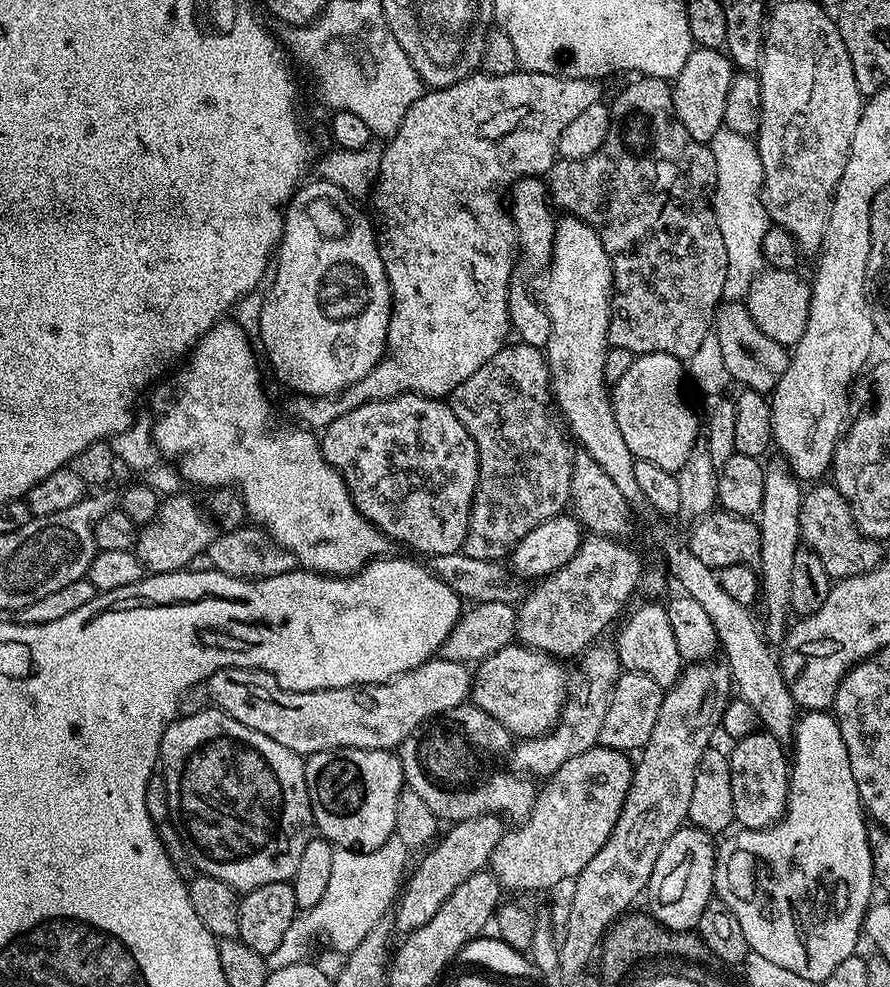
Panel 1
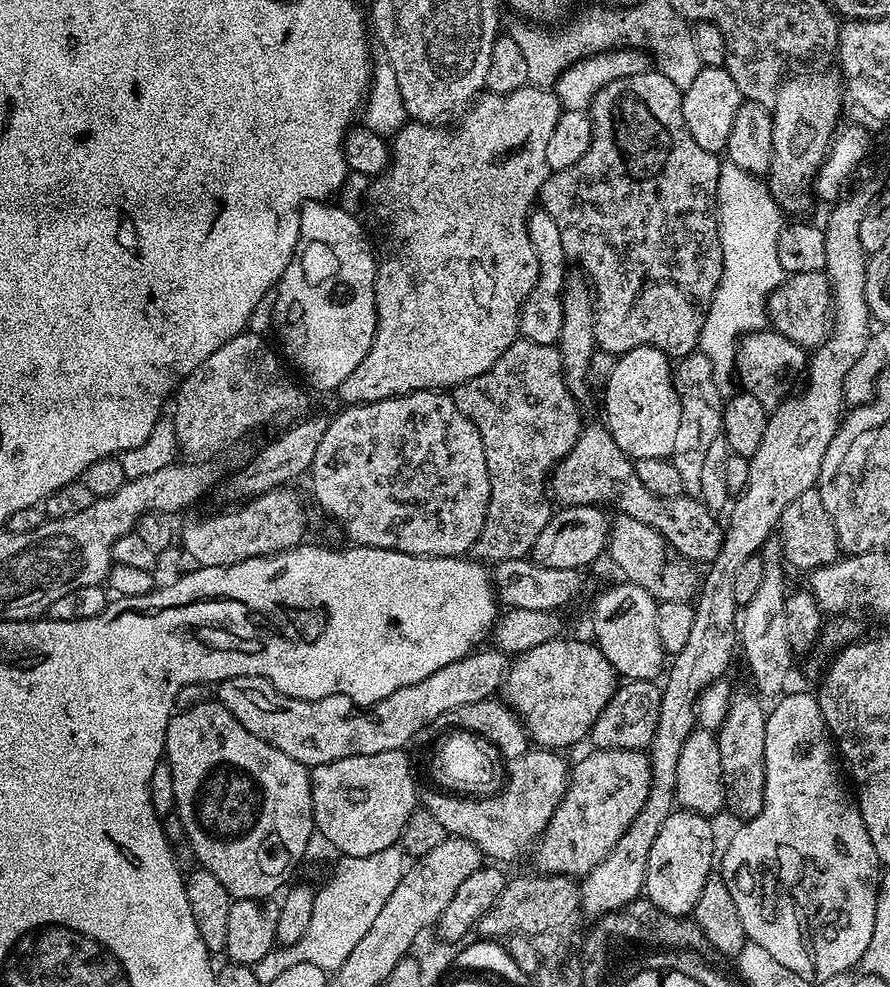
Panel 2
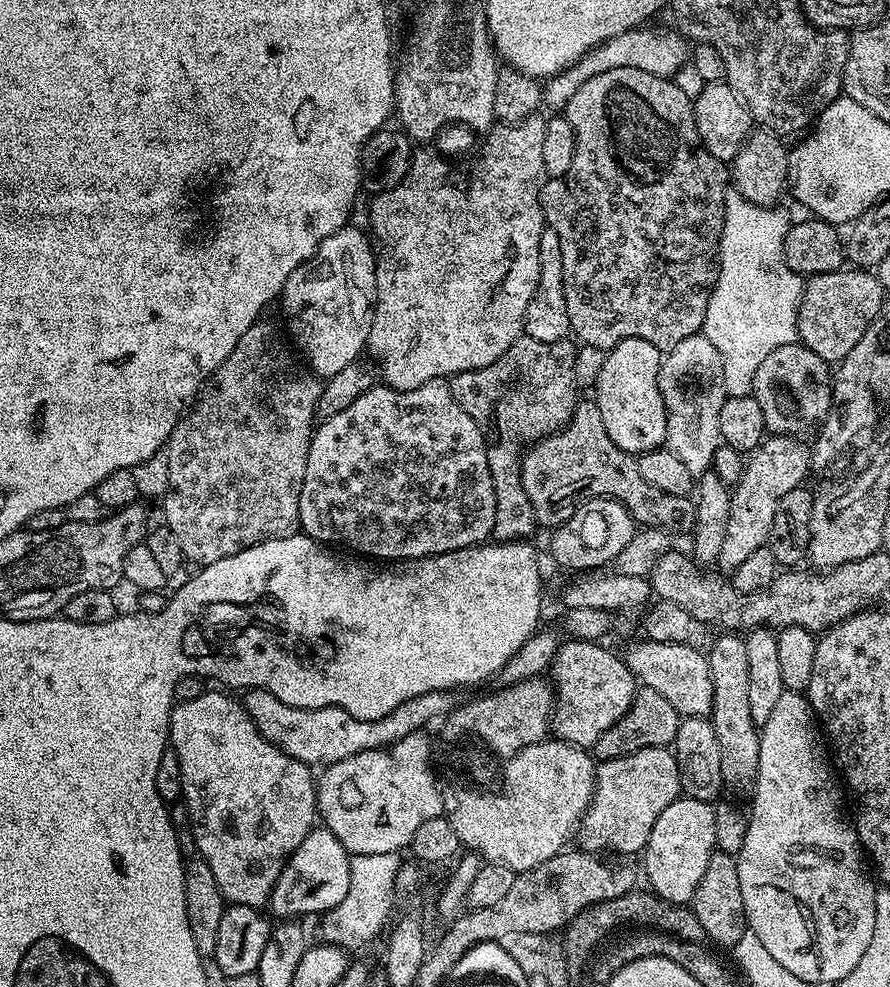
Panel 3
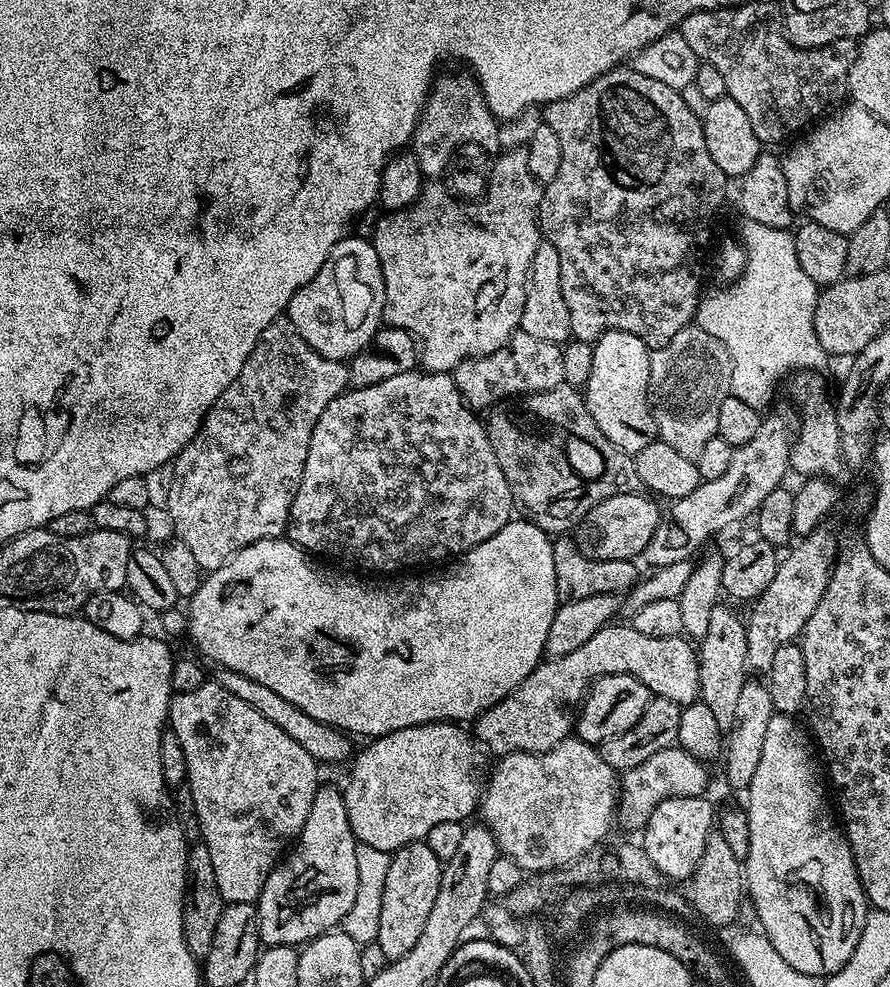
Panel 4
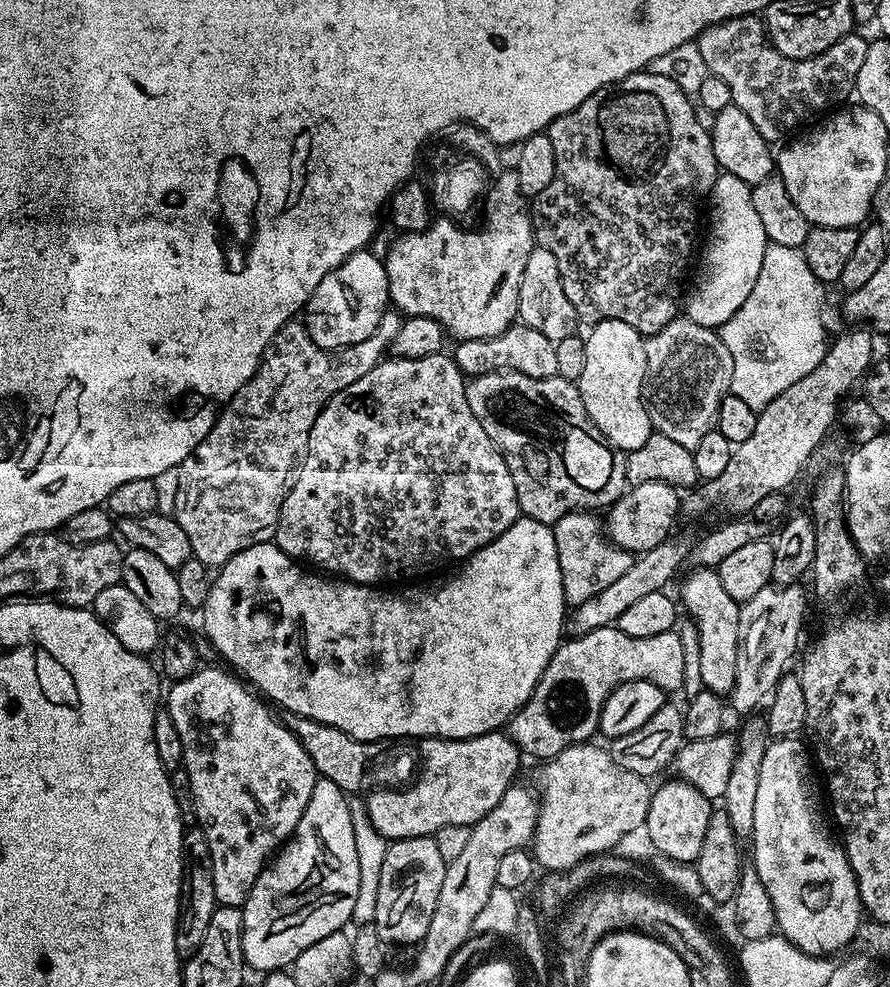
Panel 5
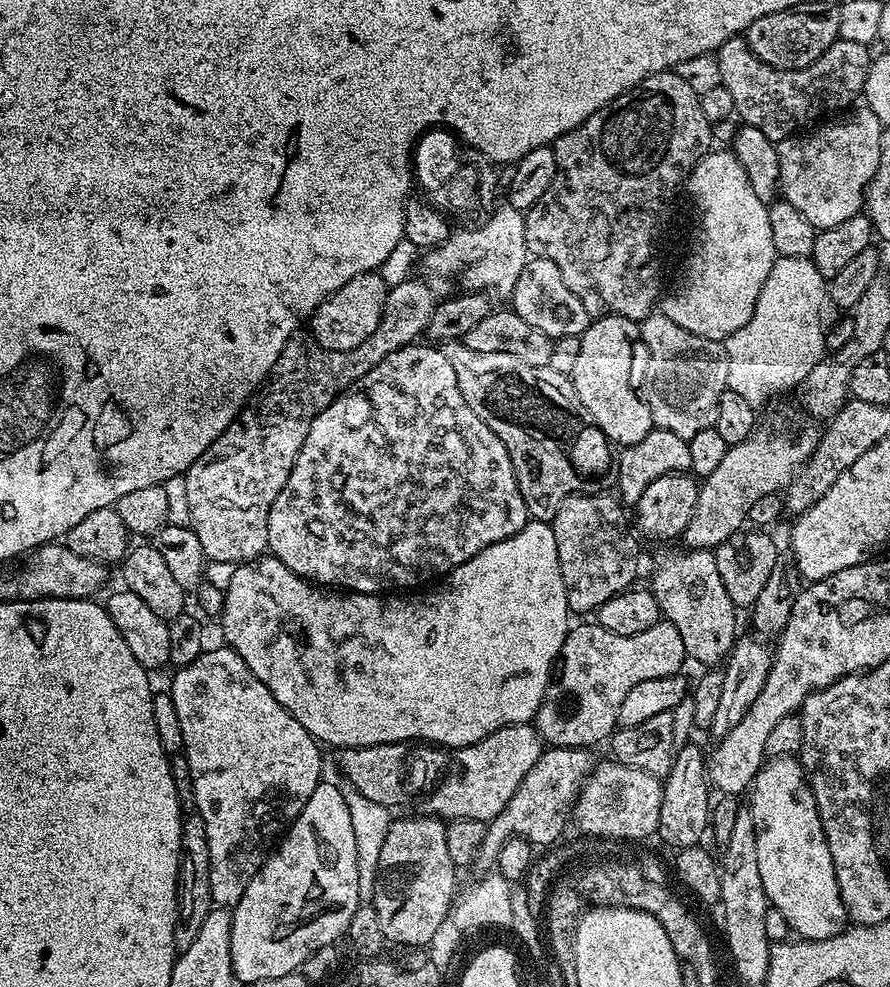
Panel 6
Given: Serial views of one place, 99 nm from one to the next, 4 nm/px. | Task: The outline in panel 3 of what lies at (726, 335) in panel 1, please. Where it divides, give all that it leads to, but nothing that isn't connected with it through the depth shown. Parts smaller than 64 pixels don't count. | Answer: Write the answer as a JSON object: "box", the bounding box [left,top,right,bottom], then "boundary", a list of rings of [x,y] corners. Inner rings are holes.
{"box":[751,342,833,437],"boundary":[[[797,342],[770,349],[762,366],[758,366],[751,391],[758,406],[762,406],[767,431],[773,436],[799,437],[804,434],[800,432],[811,433],[828,416],[832,405],[833,375],[829,361],[818,358],[818,354],[804,344]]]}

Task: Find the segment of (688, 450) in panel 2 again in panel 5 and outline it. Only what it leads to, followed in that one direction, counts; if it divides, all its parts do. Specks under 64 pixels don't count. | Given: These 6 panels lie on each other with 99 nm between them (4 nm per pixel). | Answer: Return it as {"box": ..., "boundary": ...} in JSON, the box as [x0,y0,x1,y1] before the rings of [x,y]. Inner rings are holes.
{"box":[644,318,734,448],"boundary":[[[687,318],[671,320],[662,330],[644,341],[646,350],[646,374],[644,375],[644,399],[648,406],[650,422],[655,431],[666,434],[666,438],[674,438],[681,446],[696,448],[698,441],[714,431],[718,422],[718,406],[722,406],[722,398],[730,389],[730,378],[734,374],[734,358],[730,358],[730,350],[726,350],[726,342],[722,342],[719,331],[715,328],[698,326],[698,322]]]}

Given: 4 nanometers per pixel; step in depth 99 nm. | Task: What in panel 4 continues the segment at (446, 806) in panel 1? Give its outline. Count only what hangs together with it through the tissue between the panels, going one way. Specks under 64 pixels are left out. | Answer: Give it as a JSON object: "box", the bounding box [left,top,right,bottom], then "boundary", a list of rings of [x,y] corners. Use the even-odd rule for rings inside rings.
{"box":[478,738,618,873],"boundary":[[[569,738],[563,740],[558,746],[554,746],[554,750],[549,752],[512,752],[508,756],[499,757],[495,762],[497,763],[496,769],[493,770],[492,777],[489,780],[487,777],[482,788],[478,816],[484,827],[490,829],[494,834],[497,849],[503,855],[514,858],[514,862],[518,862],[518,866],[523,868],[525,873],[550,872],[558,868],[564,868],[567,864],[572,864],[579,856],[589,855],[595,844],[602,843],[607,838],[612,824],[614,828],[614,821],[618,816],[618,773],[610,766],[606,766],[606,762],[602,762],[602,754],[597,745],[587,744],[585,740],[579,738]]]}

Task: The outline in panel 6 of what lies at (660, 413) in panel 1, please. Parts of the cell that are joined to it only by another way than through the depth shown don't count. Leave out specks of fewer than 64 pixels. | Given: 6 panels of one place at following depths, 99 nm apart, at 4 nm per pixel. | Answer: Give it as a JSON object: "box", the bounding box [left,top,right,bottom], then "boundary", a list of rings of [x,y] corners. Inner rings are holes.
{"box":[572,316,654,446],"boundary":[[[621,316],[593,319],[580,337],[578,363],[572,371],[572,384],[578,390],[580,404],[586,406],[591,423],[600,428],[616,446],[642,442],[654,427],[650,406],[632,385],[632,343],[638,340],[638,324]]]}

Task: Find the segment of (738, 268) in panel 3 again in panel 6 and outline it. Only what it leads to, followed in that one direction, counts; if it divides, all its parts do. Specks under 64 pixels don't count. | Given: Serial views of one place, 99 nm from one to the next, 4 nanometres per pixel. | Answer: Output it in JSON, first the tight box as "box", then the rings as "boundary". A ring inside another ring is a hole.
{"box":[723,256,826,410],"boundary":[[[777,256],[776,261],[772,263],[770,274],[766,278],[766,282],[762,286],[762,294],[758,294],[758,302],[754,306],[754,314],[750,314],[750,322],[746,322],[746,326],[742,326],[742,330],[734,330],[734,334],[730,334],[728,339],[723,341],[724,349],[726,350],[726,358],[730,362],[730,370],[728,371],[728,391],[741,396],[746,402],[750,402],[750,406],[754,406],[758,410],[763,409],[763,404],[767,400],[772,400],[775,396],[780,396],[783,392],[790,388],[799,389],[803,385],[807,376],[810,374],[814,366],[819,364],[826,356],[824,346],[825,325],[820,325],[820,311],[826,308],[826,280],[818,272],[817,266],[811,258],[806,256]]]}

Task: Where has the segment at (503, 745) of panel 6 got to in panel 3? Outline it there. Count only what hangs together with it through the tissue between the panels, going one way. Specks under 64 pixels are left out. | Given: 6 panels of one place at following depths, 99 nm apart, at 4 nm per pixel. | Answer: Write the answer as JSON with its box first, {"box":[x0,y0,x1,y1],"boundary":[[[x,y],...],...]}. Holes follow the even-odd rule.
{"box":[316,730,446,856],"boundary":[[[424,730],[406,734],[406,738],[384,748],[359,752],[323,769],[324,777],[319,777],[316,785],[318,816],[323,827],[332,831],[352,856],[390,854],[407,849],[422,822],[445,815],[446,796],[438,783],[438,772],[434,767],[434,740],[428,734]]]}

